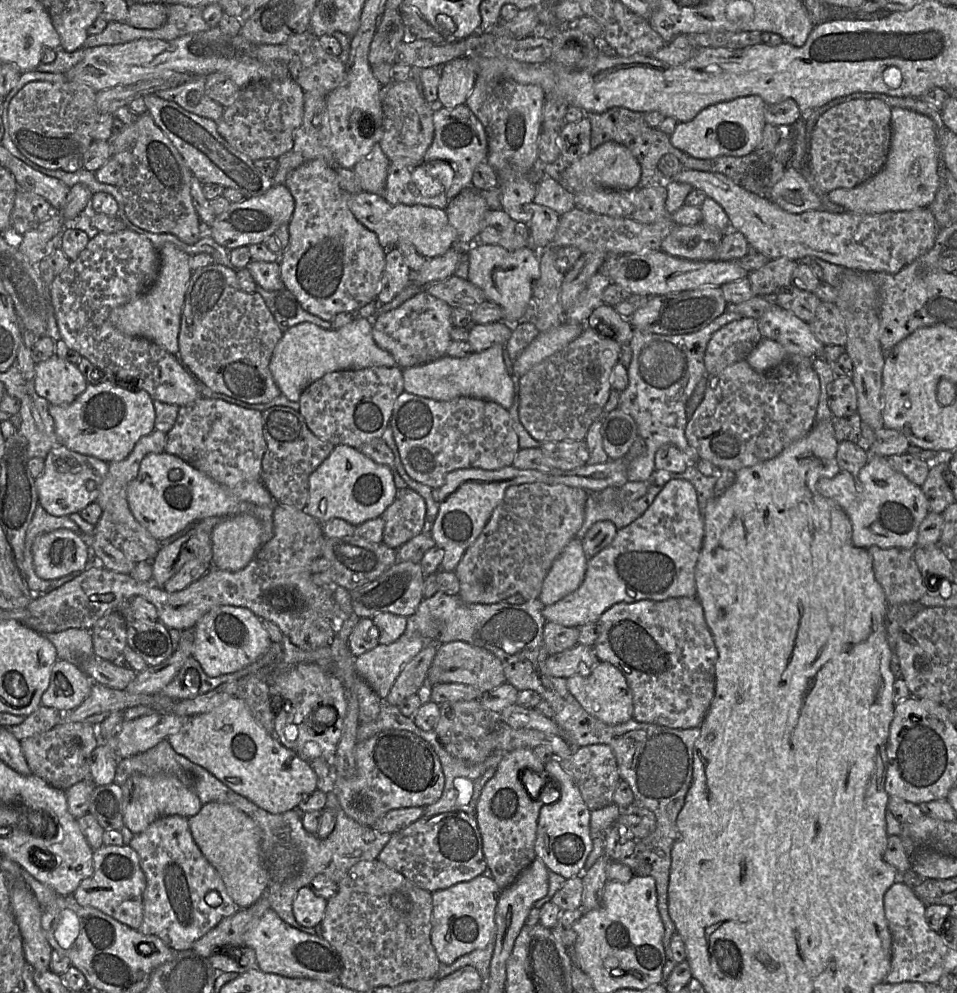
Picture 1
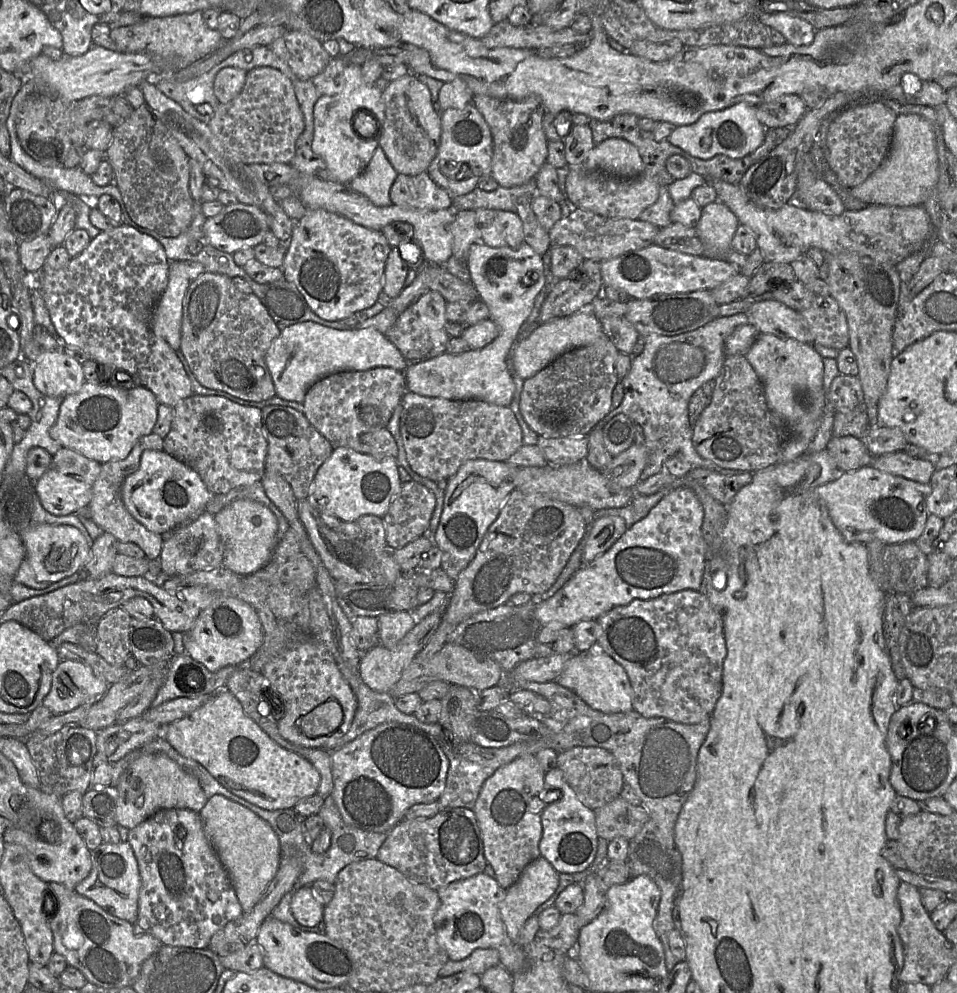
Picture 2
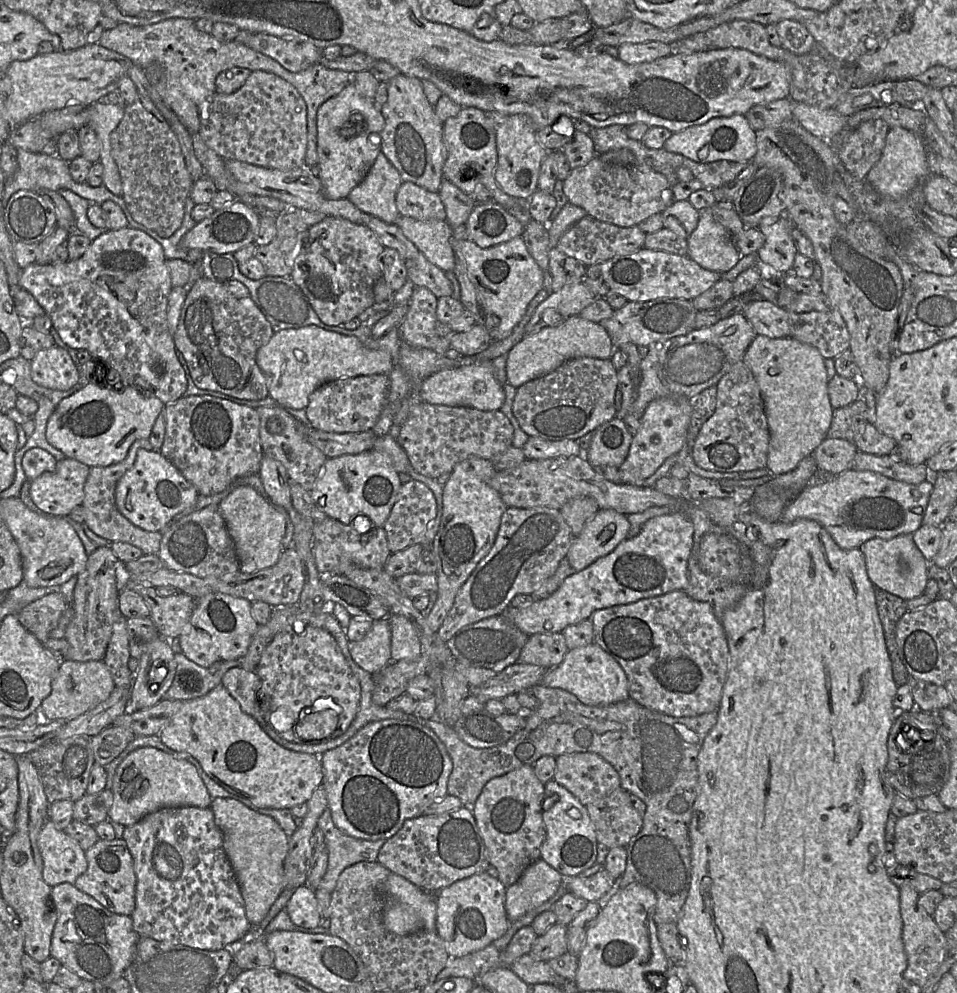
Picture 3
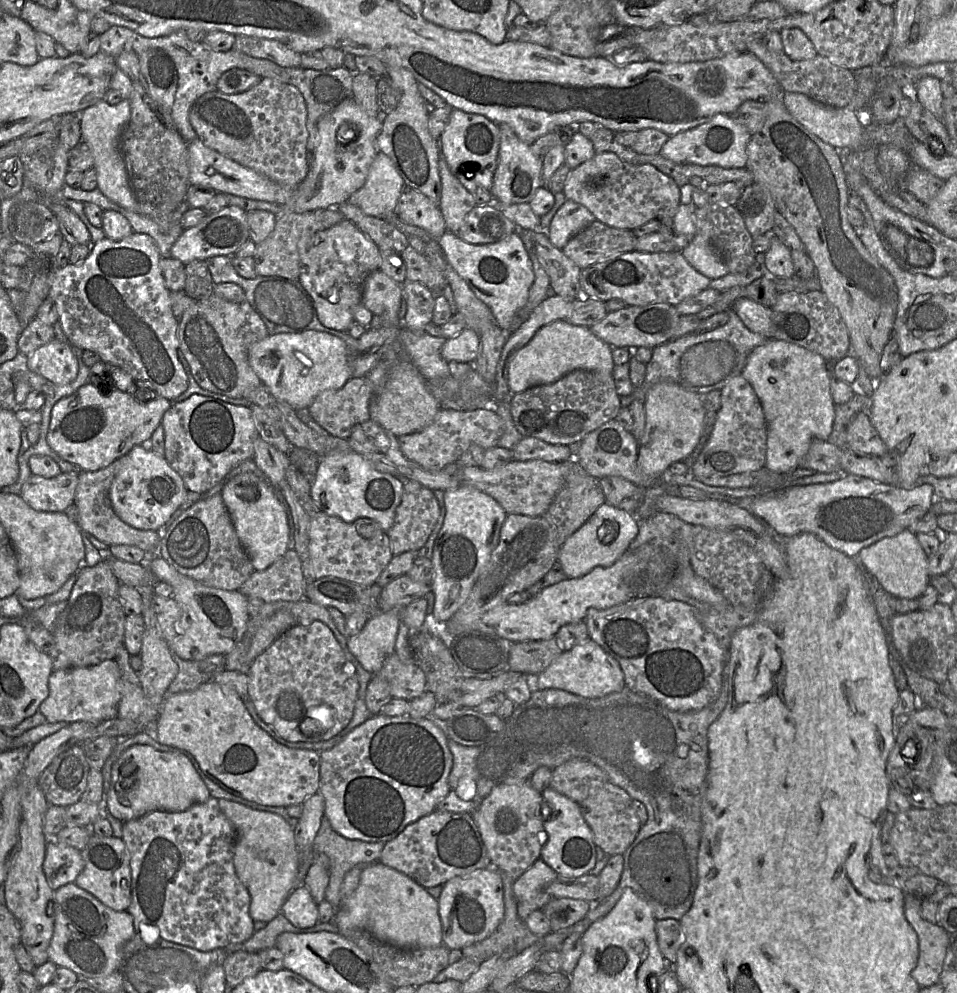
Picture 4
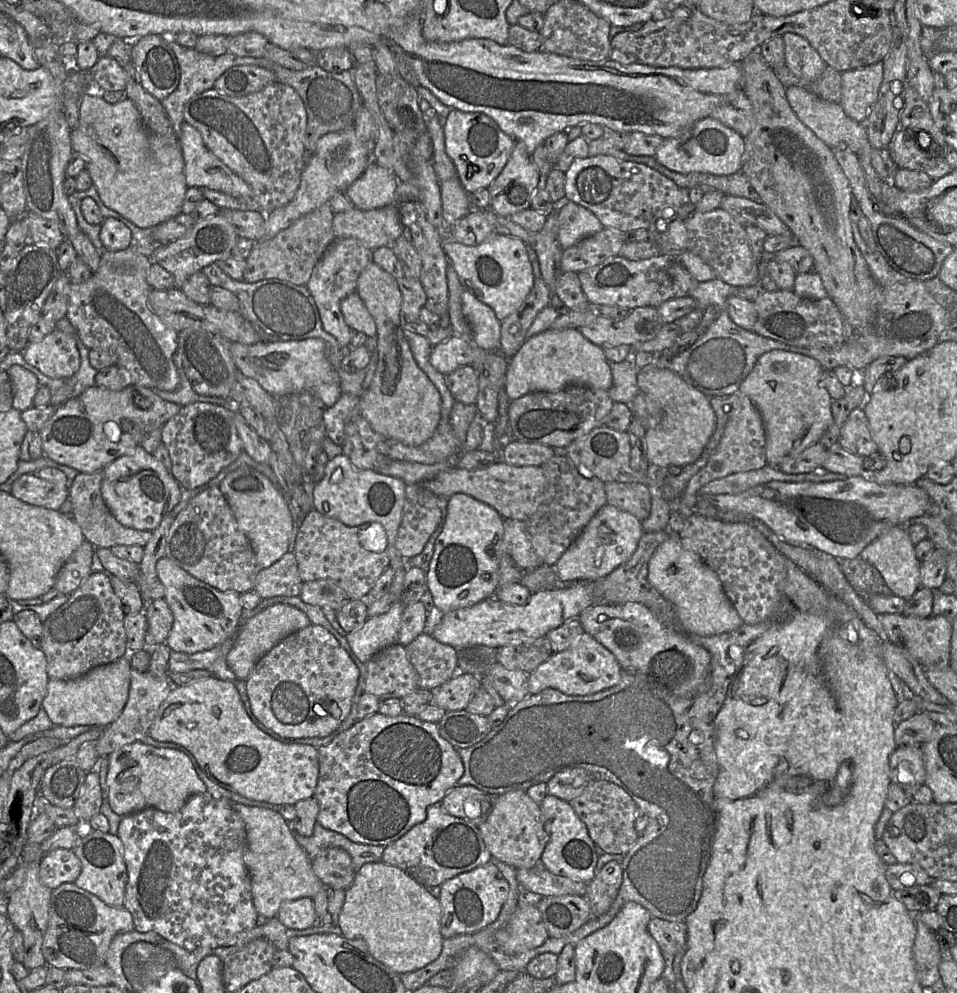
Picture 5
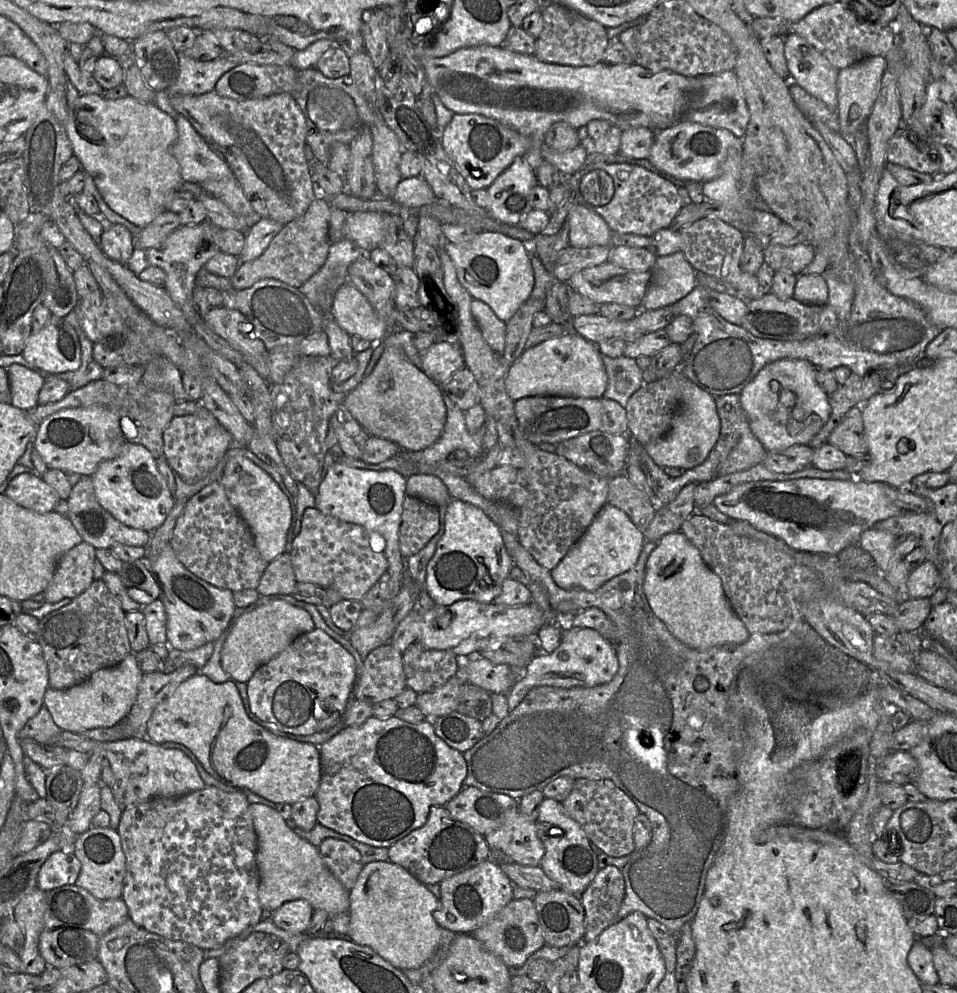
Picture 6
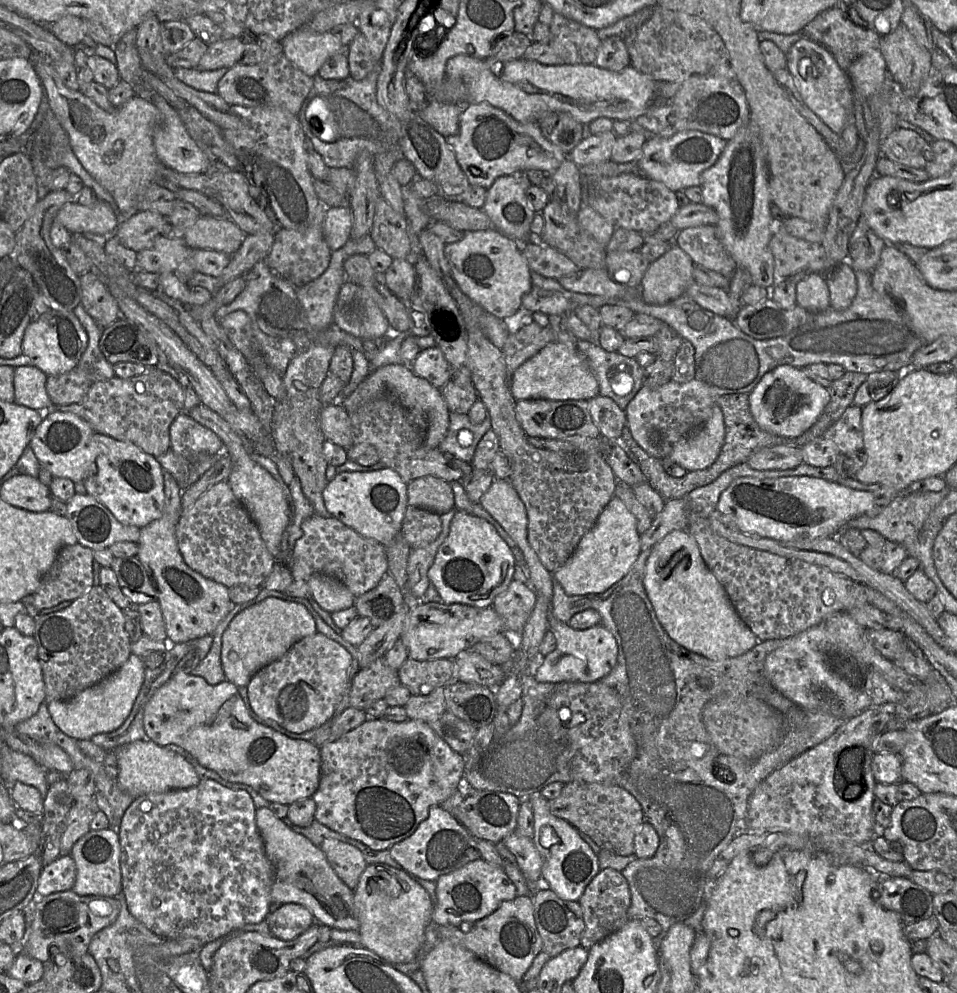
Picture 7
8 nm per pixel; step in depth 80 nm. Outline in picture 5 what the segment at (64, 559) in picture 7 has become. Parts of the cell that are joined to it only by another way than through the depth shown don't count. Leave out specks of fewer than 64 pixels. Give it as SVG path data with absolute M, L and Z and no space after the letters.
M85 538L57 574L54 588L62 595L71 595L92 573L94 547Z

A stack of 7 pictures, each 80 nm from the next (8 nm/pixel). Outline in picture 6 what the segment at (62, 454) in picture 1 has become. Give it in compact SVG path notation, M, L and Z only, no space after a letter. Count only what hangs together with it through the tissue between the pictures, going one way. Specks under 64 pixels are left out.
M33 471L14 477L4 494L18 505L38 513L54 511L60 499L56 490Z

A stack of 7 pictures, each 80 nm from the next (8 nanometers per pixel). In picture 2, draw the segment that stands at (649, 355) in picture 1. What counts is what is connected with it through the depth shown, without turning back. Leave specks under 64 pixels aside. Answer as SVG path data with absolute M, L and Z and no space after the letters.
M737 313L715 318L690 332L674 336L650 334L644 337L643 351L632 359L628 374L619 380L624 387L622 403L598 422L598 425L604 425L615 415L622 413L642 426L650 455L639 481L664 470L666 459L676 453L682 453L693 468L705 468L724 476L740 474L738 470L721 468L698 454L692 441L693 431L688 407L696 390L719 375L726 359L724 354L726 338L736 328L748 323L750 318L747 313Z

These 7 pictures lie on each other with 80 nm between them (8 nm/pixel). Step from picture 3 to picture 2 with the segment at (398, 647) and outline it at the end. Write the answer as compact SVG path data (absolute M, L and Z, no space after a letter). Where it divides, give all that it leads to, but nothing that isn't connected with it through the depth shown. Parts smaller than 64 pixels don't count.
M400 611L382 614L377 617L377 622L380 644L392 649L416 625L417 620L412 612Z

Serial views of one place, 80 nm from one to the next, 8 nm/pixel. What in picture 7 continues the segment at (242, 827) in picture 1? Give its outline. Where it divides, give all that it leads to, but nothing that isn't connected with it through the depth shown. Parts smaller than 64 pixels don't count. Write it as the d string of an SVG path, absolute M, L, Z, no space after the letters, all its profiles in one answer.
M268 807L256 809L256 825L265 855L274 869L270 892L272 905L299 904L307 908L320 924L332 929L358 931L360 924L354 907L353 890L337 876L321 848L288 828Z

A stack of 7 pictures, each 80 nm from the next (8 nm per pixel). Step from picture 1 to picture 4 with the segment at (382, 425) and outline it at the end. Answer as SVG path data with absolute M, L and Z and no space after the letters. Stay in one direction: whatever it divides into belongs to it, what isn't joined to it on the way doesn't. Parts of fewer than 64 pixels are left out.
M367 377L350 378L340 389L321 392L307 410L329 434L348 439L356 425L370 419L372 395L372 383Z

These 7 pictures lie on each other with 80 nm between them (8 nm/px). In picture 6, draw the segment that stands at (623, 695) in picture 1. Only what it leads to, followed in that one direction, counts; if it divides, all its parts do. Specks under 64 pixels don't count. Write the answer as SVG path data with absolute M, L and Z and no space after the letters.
M591 628L564 630L560 645L551 653L534 656L525 669L525 676L518 680L507 693L509 711L514 710L528 692L540 686L558 688L594 687L613 679L619 668L618 656L613 643Z

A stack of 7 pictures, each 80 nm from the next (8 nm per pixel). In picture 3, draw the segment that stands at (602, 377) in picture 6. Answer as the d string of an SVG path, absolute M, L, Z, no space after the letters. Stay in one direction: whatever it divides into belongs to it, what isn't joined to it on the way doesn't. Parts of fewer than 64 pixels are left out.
M574 315L556 325L542 328L534 334L525 335L514 345L508 352L507 380L513 387L519 388L528 381L554 371L569 359L581 357L611 359L613 352L614 344L601 323Z

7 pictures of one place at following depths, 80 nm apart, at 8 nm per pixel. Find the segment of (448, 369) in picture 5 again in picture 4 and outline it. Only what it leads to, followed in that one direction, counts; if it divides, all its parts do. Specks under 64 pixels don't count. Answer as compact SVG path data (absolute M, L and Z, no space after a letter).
M465 328L448 338L441 349L441 357L447 362L473 363L479 353L480 334L472 328Z

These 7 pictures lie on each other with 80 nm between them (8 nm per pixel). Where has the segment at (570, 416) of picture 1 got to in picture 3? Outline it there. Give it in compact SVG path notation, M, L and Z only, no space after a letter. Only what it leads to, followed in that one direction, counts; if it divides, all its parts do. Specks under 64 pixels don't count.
M573 358L565 361L554 371L528 381L517 388L512 412L520 428L528 436L546 440L577 440L616 417L615 394L617 387L617 370L611 359Z

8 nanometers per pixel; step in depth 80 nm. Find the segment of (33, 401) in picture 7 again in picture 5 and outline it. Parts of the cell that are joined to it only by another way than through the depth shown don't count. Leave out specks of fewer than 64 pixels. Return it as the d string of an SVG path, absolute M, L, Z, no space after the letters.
M12 365L6 372L12 384L12 408L22 412L32 407L40 386L36 375L20 365Z

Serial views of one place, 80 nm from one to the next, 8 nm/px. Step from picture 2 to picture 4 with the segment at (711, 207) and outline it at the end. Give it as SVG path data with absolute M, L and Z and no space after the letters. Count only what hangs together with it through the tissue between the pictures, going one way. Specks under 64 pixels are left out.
M696 233L681 254L695 270L711 280L729 273L726 263L706 236Z

